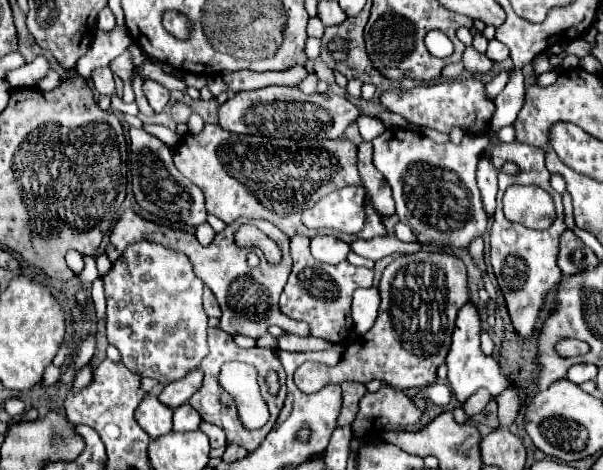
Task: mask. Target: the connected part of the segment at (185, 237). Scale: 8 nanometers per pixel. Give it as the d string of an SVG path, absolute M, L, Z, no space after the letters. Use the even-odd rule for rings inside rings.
M125 210L125 214L121 214L119 222L115 224L113 228L113 234L111 234L111 242L107 246L107 256L111 262L115 262L123 250L127 246L131 246L133 242L141 242L141 240L147 240L147 242L155 242L155 244L161 244L165 248L171 248L175 252L183 252L191 264L193 264L193 270L195 274L203 280L205 286L211 288L211 292L215 294L215 298L219 300L219 306L223 310L223 316L221 316L221 328L225 332L229 332L231 336L233 334L243 334L243 336L251 336L251 338L259 338L263 332L267 332L267 328L271 324L277 324L279 328L283 328L285 332L289 334L297 334L297 336L307 336L309 334L309 324L307 322L295 322L287 316L283 316L279 312L279 296L283 292L283 286L289 278L289 272L291 272L291 256L289 256L289 238L277 228L273 226L271 222L267 220L251 220L251 218L237 218L233 224L229 224L223 232L215 234L215 240L211 246L201 246L197 242L197 238L193 234L187 234L187 232L181 232L181 230L171 230L171 228L165 228L165 226L159 226L159 224L153 224L153 222L147 222L143 218L139 218L133 210ZM241 224L251 224L251 226L257 226L259 230L263 230L271 240L275 240L281 248L281 262L279 264L269 264L263 256L263 252L259 248L241 248L237 246L235 242L235 232L239 230ZM247 252L257 252L259 258L261 258L261 264L257 268L249 268L245 264L245 254Z

